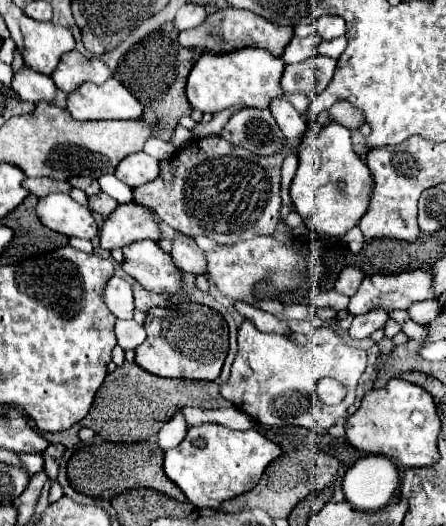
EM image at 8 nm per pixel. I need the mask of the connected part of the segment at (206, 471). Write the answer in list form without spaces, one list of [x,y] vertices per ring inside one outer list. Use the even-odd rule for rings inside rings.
[[[204,423],[190,427],[184,441],[176,449],[166,451],[164,473],[194,507],[218,509],[222,501],[238,497],[250,491],[250,487],[258,485],[268,463],[280,453],[280,447],[260,435],[256,429],[232,431],[224,425]]]

